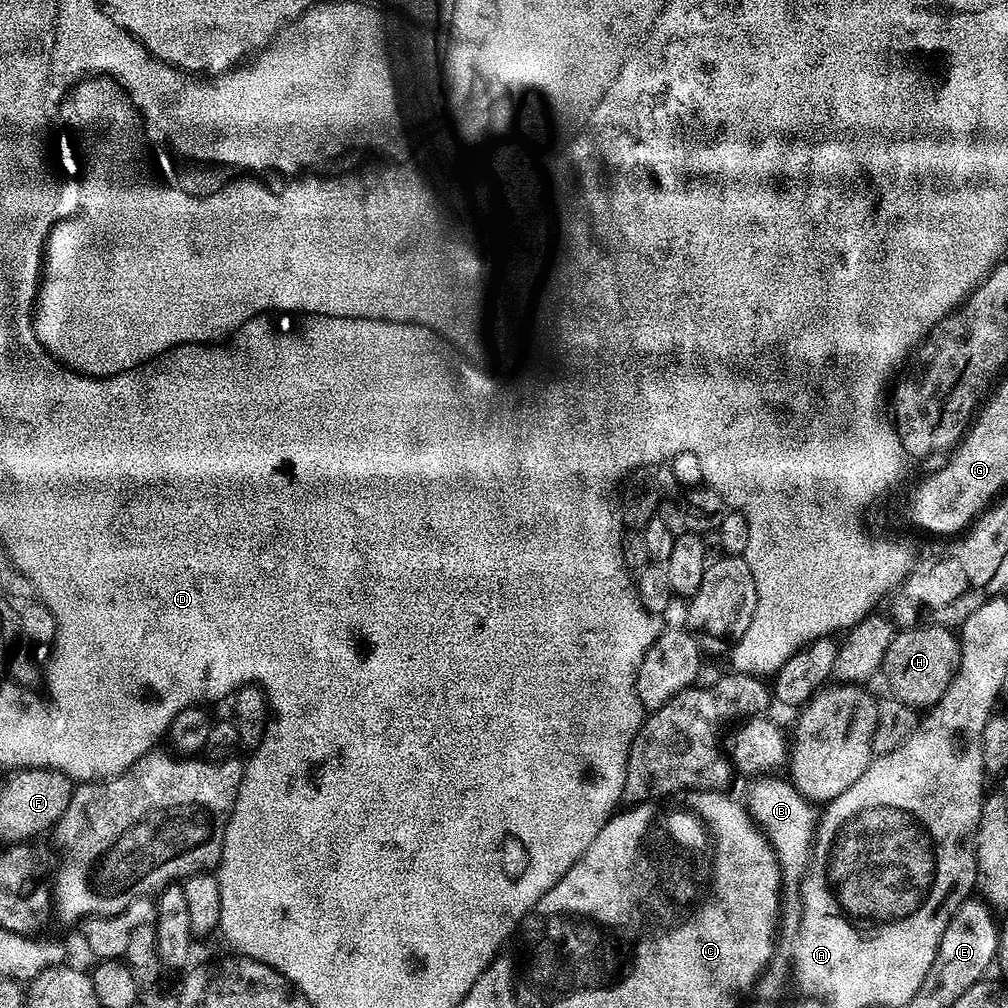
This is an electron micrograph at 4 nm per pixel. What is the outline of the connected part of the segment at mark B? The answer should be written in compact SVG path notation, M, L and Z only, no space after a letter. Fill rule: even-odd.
M764 774L752 784L748 792L746 807L752 823L763 833L776 856L776 865L780 868L782 885L782 915L784 928L788 934L794 934L800 928L800 882L808 868L808 857L812 852L812 837L816 835L818 812L813 801L798 794L794 785L787 779L779 780L776 774Z

